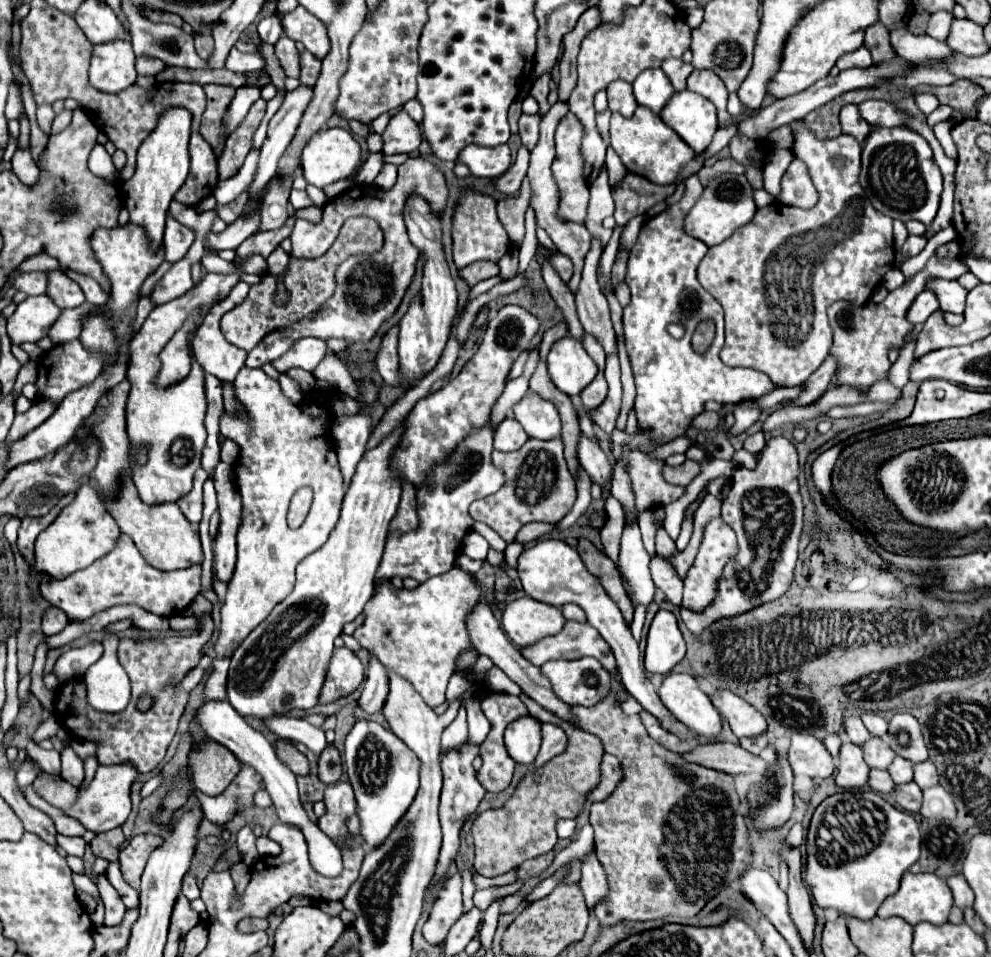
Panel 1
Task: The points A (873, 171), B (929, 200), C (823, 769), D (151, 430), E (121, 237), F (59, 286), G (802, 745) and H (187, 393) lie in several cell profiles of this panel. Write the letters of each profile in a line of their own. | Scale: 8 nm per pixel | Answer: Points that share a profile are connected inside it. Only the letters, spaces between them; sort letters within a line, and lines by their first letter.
A B
C G
D H
E
F

